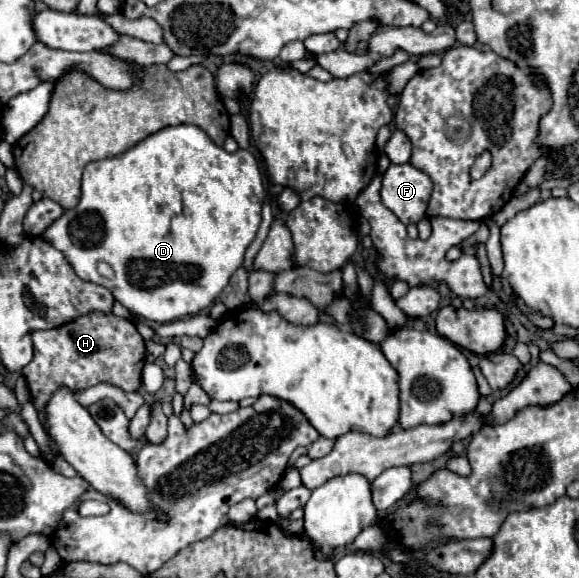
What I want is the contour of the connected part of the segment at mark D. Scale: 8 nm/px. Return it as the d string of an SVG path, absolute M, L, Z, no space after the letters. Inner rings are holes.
M175 125L175 127L165 127L165 129L145 137L143 141L139 141L125 153L119 153L115 157L101 159L101 161L91 161L83 171L79 205L71 211L65 211L59 219L55 219L43 231L41 237L65 255L65 259L69 261L73 271L83 281L91 281L91 283L107 287L113 293L113 297L117 301L121 301L131 313L139 315L145 321L171 323L171 321L183 319L185 315L197 315L201 309L207 309L217 301L219 293L229 283L229 277L243 265L245 249L255 239L255 233L261 223L261 210L265 197L267 197L267 191L263 185L263 174L254 154L249 153L247 149L237 149L235 153L227 153L223 147L215 145L207 137L207 133L203 133L203 129L199 129L195 125Z

